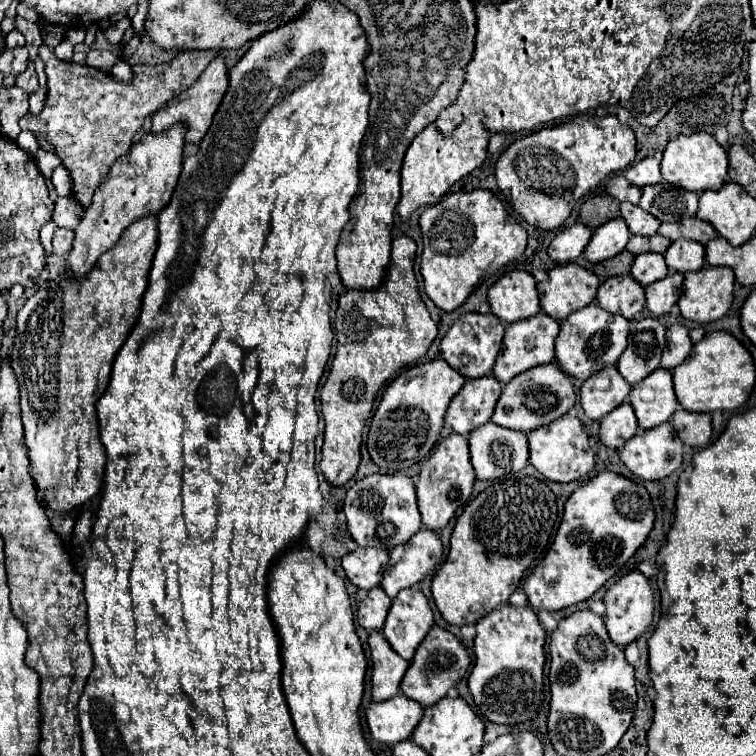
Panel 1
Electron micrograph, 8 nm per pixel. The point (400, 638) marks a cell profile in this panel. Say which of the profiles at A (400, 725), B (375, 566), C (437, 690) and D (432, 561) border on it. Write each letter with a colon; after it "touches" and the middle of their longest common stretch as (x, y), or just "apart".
A: apart
B: apart
C: touches (420, 643)
D: touches (404, 589)

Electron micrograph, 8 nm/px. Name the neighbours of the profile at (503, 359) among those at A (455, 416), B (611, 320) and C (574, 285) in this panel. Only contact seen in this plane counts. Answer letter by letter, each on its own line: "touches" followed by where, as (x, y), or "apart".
A: touches (497, 378)
B: touches (555, 340)
C: touches (551, 316)

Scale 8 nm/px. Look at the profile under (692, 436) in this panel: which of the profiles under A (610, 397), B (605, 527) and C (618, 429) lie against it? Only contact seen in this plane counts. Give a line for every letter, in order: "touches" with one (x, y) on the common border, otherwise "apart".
A: apart
B: apart
C: apart

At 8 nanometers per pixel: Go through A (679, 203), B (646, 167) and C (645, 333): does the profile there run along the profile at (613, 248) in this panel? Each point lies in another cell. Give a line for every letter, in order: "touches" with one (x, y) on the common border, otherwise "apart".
A: apart
B: apart
C: apart

